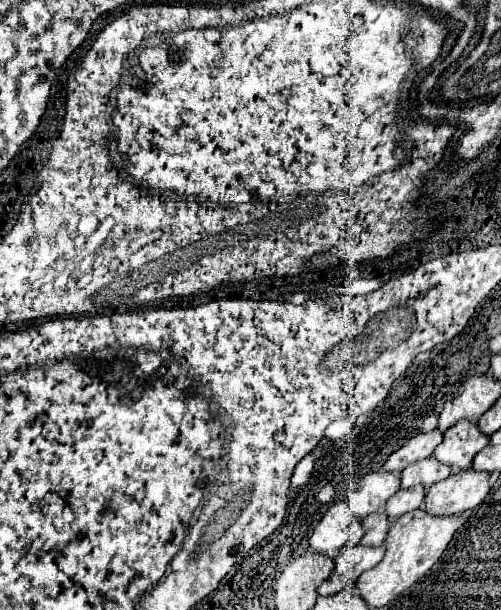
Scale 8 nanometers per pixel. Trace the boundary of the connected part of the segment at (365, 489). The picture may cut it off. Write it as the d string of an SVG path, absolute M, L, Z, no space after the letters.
M374 472L366 476L366 484L350 494L348 508L356 518L384 510L388 498L400 490L400 476L394 472Z

